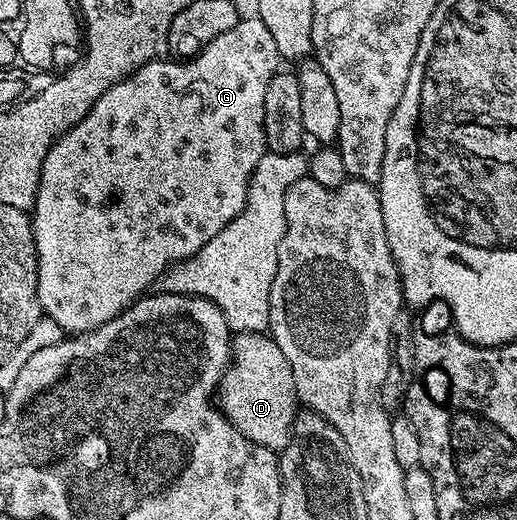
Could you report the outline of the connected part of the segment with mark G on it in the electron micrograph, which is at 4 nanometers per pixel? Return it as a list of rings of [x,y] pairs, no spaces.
[[[256,17],[239,18],[236,25],[232,25],[232,29],[228,29],[228,33],[220,33],[220,37],[213,39],[203,51],[195,55],[193,59],[185,61],[171,61],[169,58],[163,57],[155,59],[153,63],[145,63],[143,67],[135,67],[132,74],[121,79],[116,85],[112,85],[110,89],[95,101],[92,109],[88,109],[88,113],[76,125],[72,125],[72,129],[68,129],[63,135],[58,136],[54,140],[54,144],[48,149],[48,153],[44,159],[40,181],[38,182],[38,192],[36,193],[36,201],[32,208],[32,222],[34,224],[34,244],[36,245],[36,257],[38,258],[38,300],[42,306],[43,316],[52,321],[56,321],[56,325],[60,325],[63,333],[69,333],[71,336],[82,335],[85,331],[96,329],[100,325],[104,325],[108,321],[115,319],[117,315],[121,315],[123,311],[127,311],[130,304],[136,299],[142,298],[151,290],[150,287],[159,282],[162,276],[170,270],[176,263],[182,262],[183,259],[190,259],[198,254],[198,251],[208,242],[212,241],[212,237],[216,237],[216,233],[220,233],[220,229],[224,229],[237,217],[244,209],[246,198],[248,197],[248,185],[252,173],[256,169],[256,165],[260,165],[260,157],[264,157],[267,153],[266,138],[264,137],[264,93],[268,93],[268,81],[272,81],[272,77],[280,69],[280,56],[276,49],[276,40],[273,39],[268,25],[264,25],[264,21],[260,21]]]

